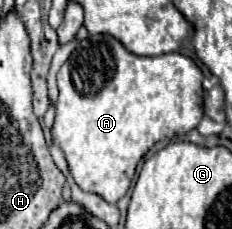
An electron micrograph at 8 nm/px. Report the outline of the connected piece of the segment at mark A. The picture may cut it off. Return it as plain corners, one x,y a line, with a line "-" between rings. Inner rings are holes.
88,35
88,39
76,45
68,61
58,71
58,89
60,97
56,103
52,135
66,157
74,183
82,191
96,193
108,203
118,203
126,195
134,179
136,165
154,143
196,129
204,115
202,71
192,59
180,53
138,57
126,51
120,41
108,35

